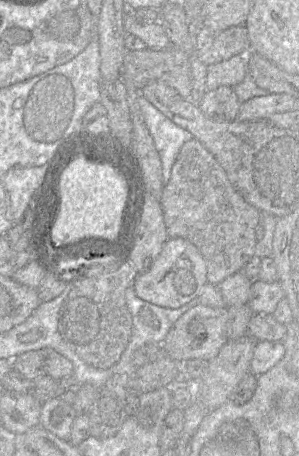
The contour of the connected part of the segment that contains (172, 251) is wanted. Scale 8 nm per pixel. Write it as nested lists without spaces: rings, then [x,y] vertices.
[[[168,238],[150,268],[133,282],[136,295],[151,304],[177,309],[195,299],[207,283],[206,264],[199,250],[183,238]]]

